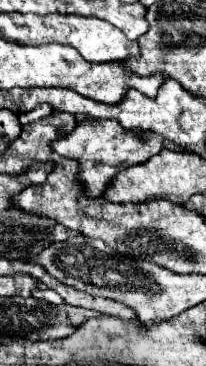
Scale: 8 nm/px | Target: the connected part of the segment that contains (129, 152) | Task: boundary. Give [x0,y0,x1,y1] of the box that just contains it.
[50,120,166,198]

